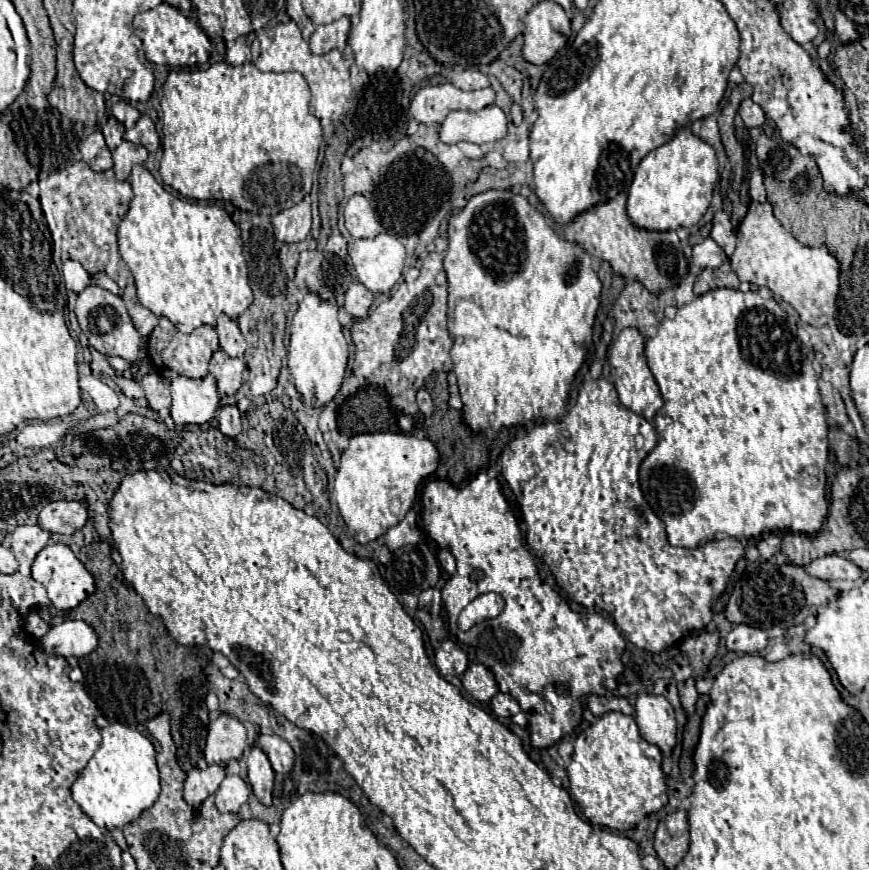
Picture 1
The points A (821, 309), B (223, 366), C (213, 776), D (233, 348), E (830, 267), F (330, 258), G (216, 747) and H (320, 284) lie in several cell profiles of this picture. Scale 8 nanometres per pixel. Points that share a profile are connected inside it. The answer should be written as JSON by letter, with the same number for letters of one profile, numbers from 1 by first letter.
{"A":1,"B":2,"C":3,"D":4,"E":1,"F":5,"G":6,"H":5}

